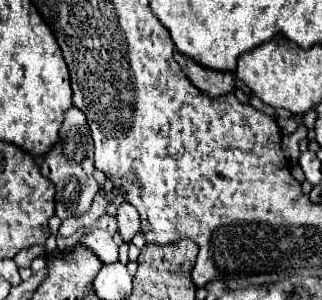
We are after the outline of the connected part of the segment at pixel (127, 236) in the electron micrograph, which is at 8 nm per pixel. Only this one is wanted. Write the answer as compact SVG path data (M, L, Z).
M127 201L119 205L117 209L117 225L119 225L119 233L123 237L123 241L131 241L133 235L139 231L139 213L133 205L129 205Z

